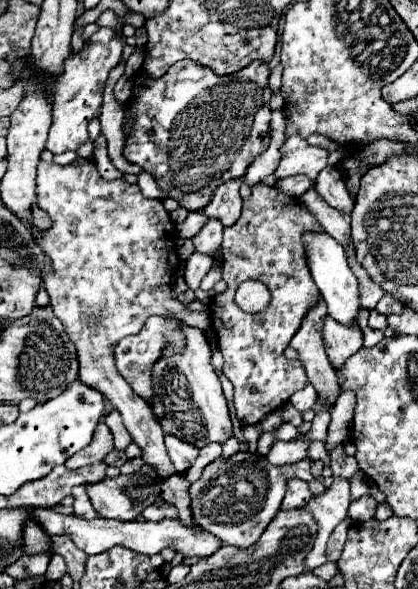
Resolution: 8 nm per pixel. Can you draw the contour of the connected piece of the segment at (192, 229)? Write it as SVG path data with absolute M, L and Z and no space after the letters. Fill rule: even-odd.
M193 210L193 212L189 212L187 218L185 218L185 222L177 224L179 236L183 236L183 238L193 238L193 236L201 230L201 226L203 226L205 220L207 220L207 216L203 214L203 210Z

